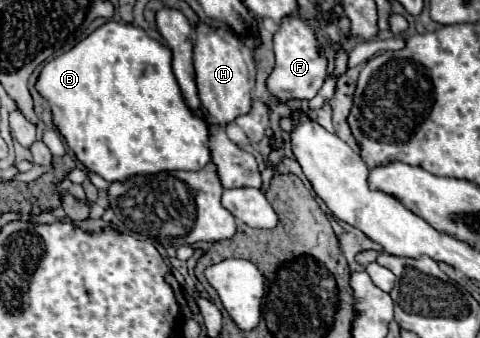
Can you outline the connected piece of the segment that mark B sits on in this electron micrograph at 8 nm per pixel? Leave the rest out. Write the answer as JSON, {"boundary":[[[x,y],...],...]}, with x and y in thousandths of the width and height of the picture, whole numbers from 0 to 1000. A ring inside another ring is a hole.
{"boundary":[[[238,62],[217,68],[146,151],[96,186],[75,234],[75,269],[100,305],[108,358],[158,470],[179,506],[208,518],[225,541],[333,506],[417,506],[438,482],[438,447],[429,435],[433,376],[383,305],[358,216],[358,151],[333,121],[313,115],[292,80]]]}

